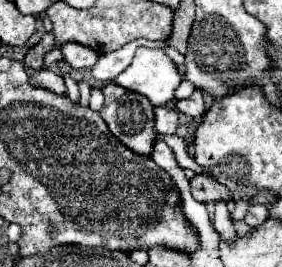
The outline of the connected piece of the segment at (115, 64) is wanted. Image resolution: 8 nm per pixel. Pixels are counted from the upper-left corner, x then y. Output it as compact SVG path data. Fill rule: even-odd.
M134 40L126 44L124 48L100 56L94 66L92 66L92 76L95 80L108 82L112 81L114 76L118 76L131 63L132 52L138 46L148 46L148 48L166 48L168 42L148 42L148 40Z

